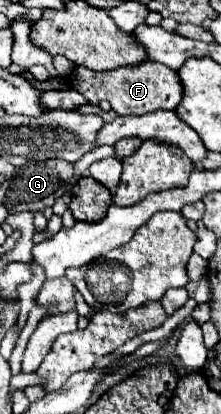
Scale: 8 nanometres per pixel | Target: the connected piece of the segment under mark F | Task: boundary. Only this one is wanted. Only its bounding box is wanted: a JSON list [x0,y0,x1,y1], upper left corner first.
[68,61,182,117]

